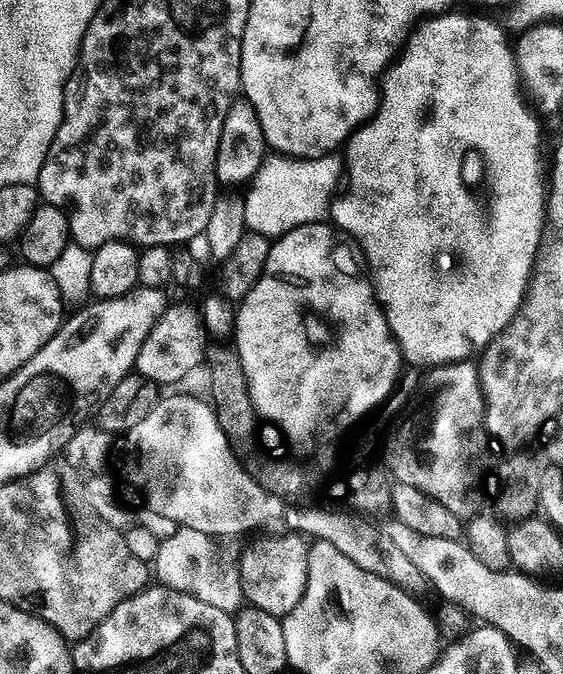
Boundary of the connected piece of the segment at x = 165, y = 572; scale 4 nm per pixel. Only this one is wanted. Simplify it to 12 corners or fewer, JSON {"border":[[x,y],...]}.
{"border":[[177,527],[157,545],[163,587],[234,614],[239,561],[217,537]]}

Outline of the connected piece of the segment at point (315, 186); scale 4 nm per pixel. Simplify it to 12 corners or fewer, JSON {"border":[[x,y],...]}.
{"border":[[265,157],[245,227],[273,240],[317,223],[343,163]]}

